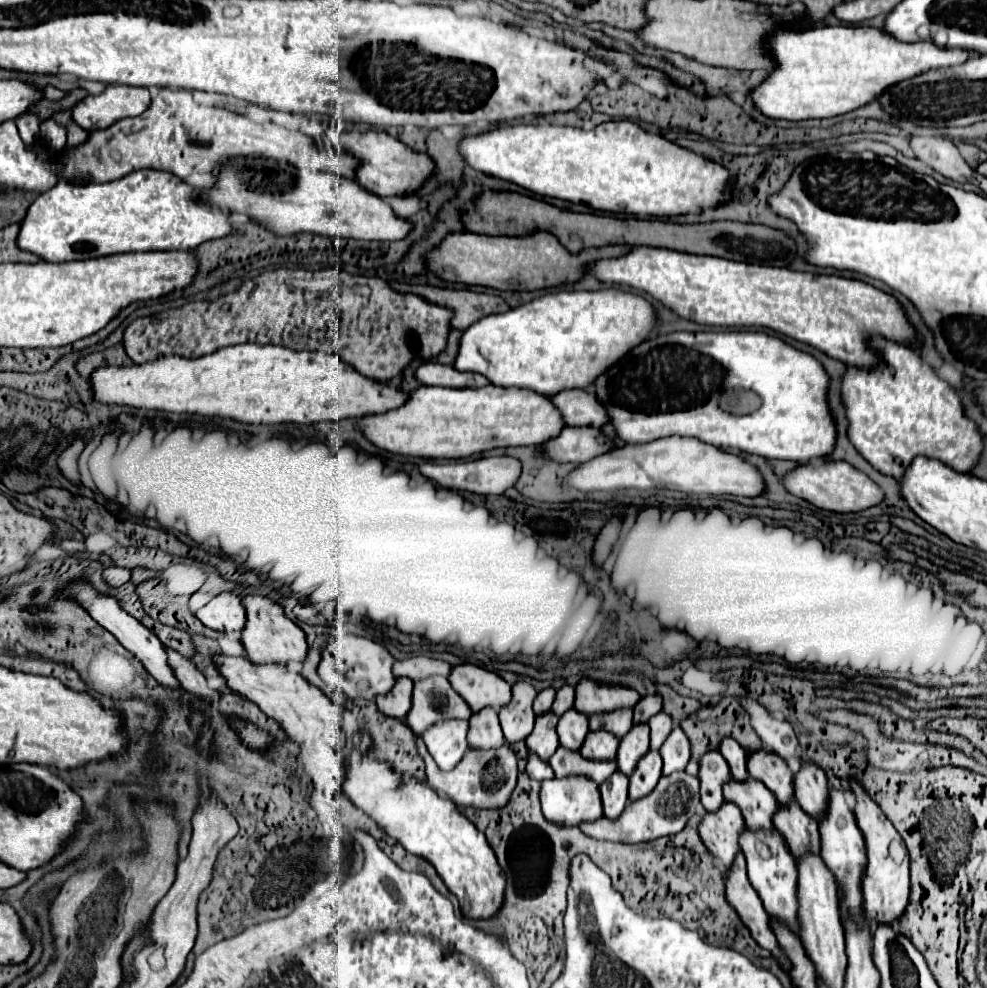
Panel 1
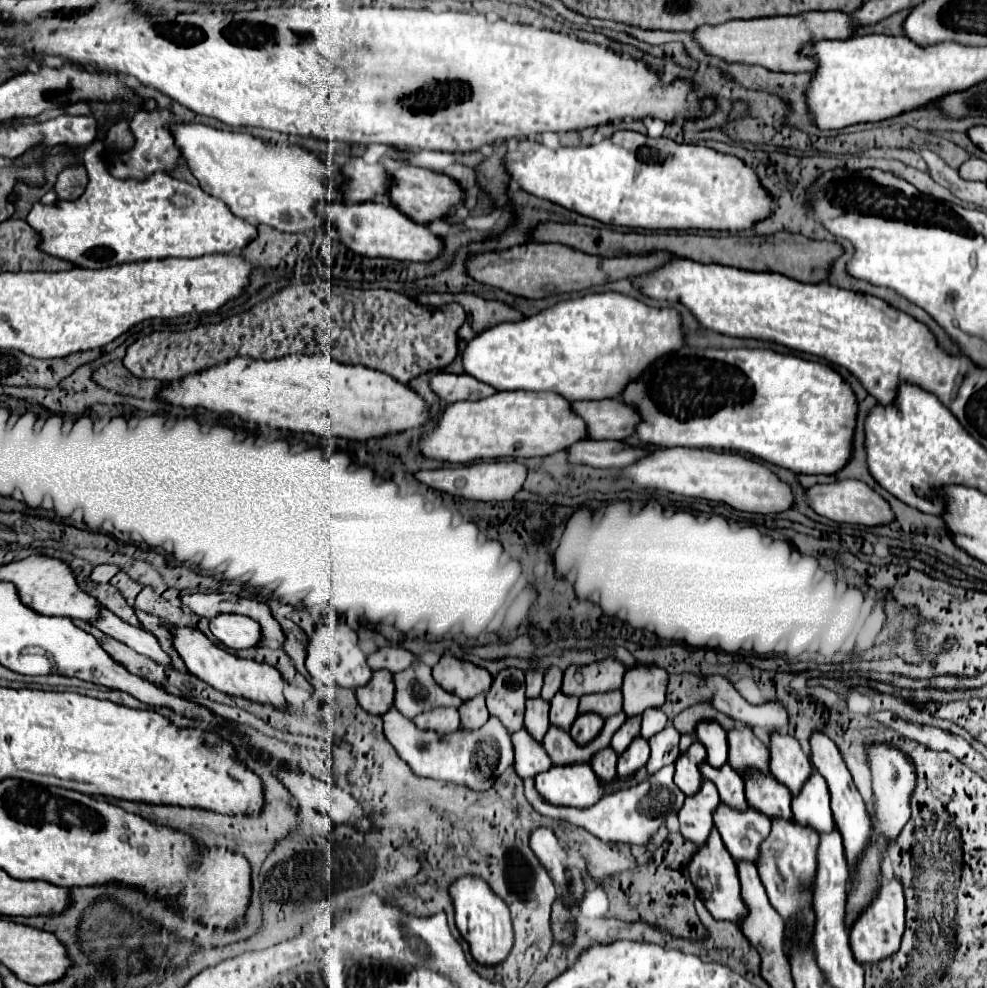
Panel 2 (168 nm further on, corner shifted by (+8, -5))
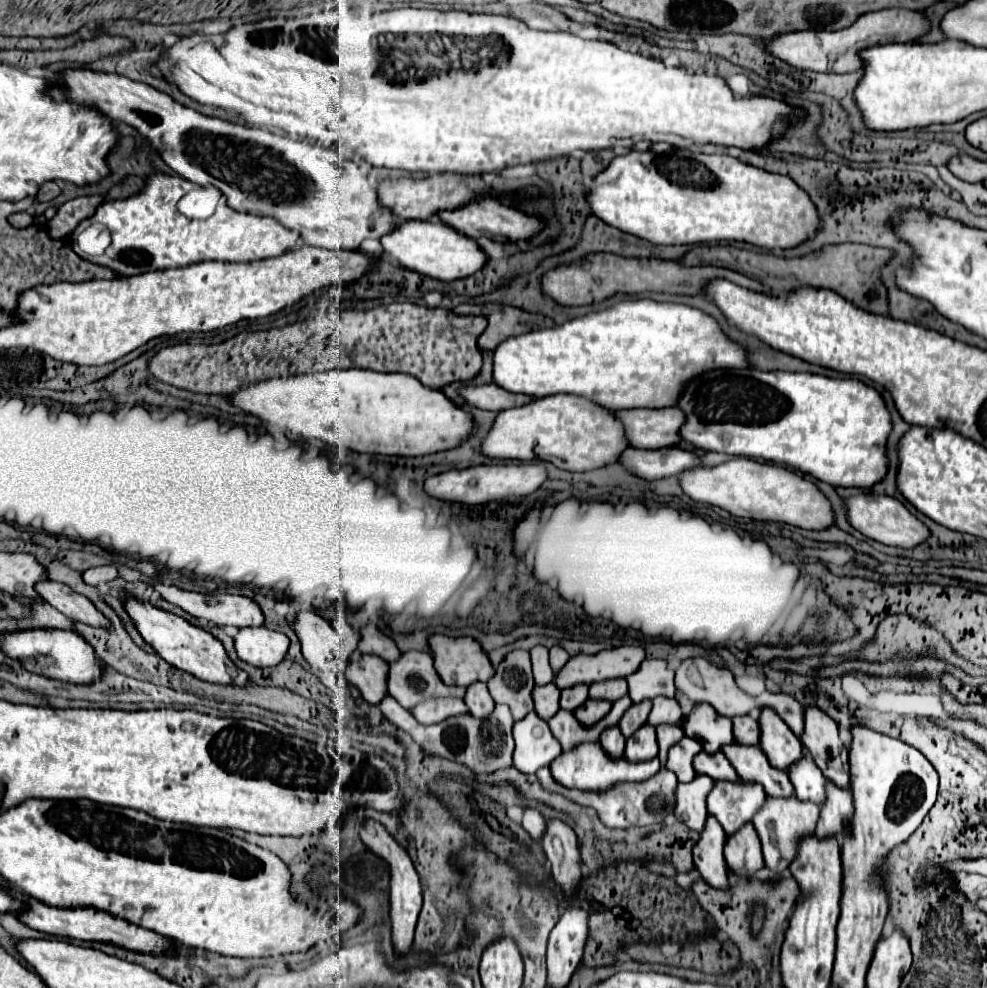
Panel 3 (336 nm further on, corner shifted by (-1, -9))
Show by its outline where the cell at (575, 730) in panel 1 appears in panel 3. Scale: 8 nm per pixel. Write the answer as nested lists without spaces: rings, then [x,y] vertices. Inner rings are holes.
[[[576,685],[570,689],[562,689],[562,697],[560,697],[560,707],[566,711],[576,711],[582,703],[586,703],[588,699],[588,687],[586,685]]]

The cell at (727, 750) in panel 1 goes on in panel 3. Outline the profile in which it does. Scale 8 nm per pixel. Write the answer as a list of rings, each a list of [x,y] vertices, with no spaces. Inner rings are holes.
[[[700,703],[694,707],[686,719],[684,733],[692,739],[696,739],[702,749],[710,755],[722,751],[722,747],[734,743],[732,735],[732,721],[718,715],[714,707],[708,703]]]

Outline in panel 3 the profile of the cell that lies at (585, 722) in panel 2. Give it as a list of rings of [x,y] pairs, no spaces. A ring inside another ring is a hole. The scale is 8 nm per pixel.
[[[588,699],[582,707],[578,707],[574,711],[576,719],[584,725],[584,727],[592,727],[594,723],[598,723],[598,719],[602,719],[608,711],[610,711],[612,703],[608,701],[594,701],[594,699]]]

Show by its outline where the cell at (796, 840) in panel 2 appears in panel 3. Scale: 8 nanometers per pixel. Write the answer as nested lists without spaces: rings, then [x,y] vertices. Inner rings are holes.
[[[766,797],[766,805],[754,815],[754,827],[756,827],[760,843],[762,843],[764,863],[770,871],[774,871],[776,875],[782,875],[790,869],[790,865],[796,859],[796,853],[798,853],[802,839],[812,837],[816,831],[816,823],[820,817],[818,809],[820,809],[818,805],[802,803],[796,797],[792,797],[792,799]]]

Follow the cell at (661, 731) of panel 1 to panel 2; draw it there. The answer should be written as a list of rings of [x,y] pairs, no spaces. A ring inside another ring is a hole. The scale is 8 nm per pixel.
[[[649,707],[643,711],[643,723],[641,723],[641,735],[645,739],[653,737],[655,733],[659,733],[663,727],[667,725],[667,715],[661,709]]]

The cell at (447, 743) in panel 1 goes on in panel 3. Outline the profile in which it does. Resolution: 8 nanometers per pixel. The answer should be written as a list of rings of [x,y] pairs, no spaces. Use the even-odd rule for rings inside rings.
[[[432,699],[412,709],[412,715],[422,725],[434,725],[434,723],[440,723],[442,719],[464,715],[464,713],[468,713],[468,707],[462,699]]]

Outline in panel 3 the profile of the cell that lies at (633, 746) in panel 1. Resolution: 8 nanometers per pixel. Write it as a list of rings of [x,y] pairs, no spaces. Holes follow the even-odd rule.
[[[642,701],[642,703],[632,705],[632,707],[624,713],[624,717],[620,719],[618,727],[620,727],[620,731],[622,731],[622,735],[624,735],[626,739],[632,737],[642,725],[646,725],[646,721],[648,721],[648,713],[650,713],[650,707],[652,707],[650,701]]]

